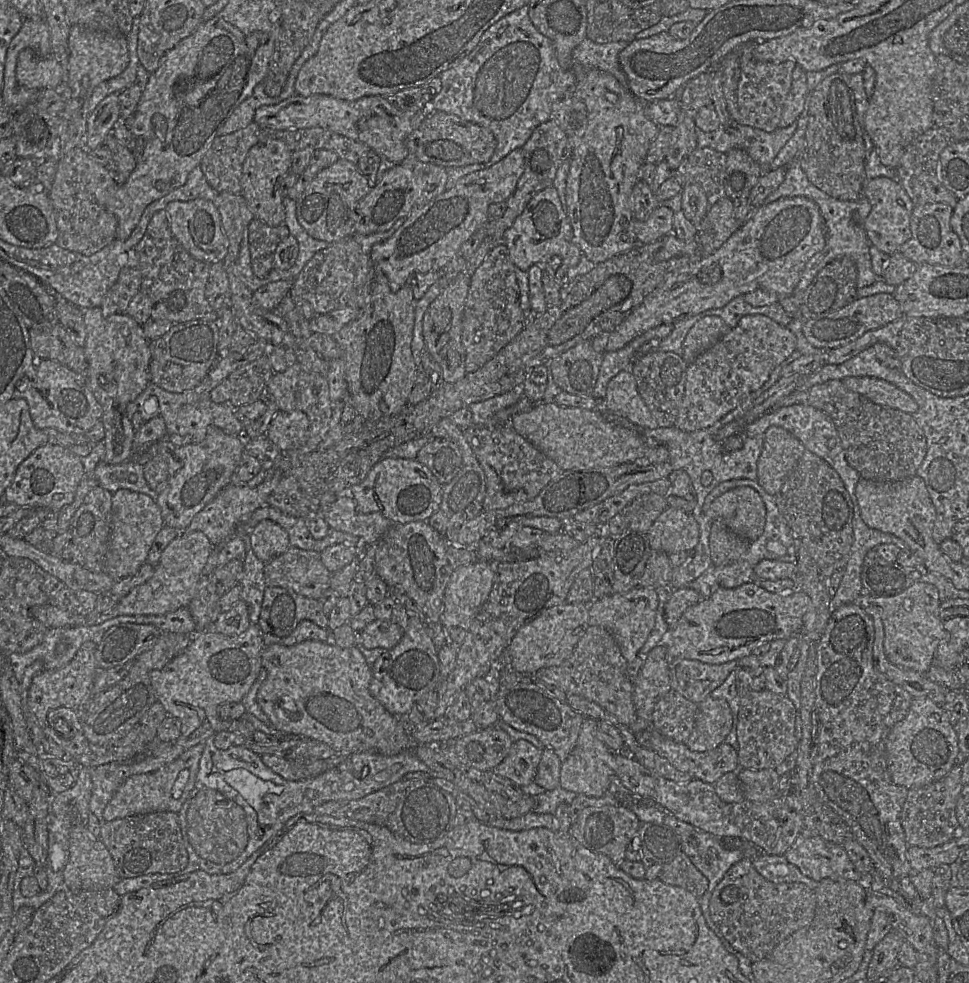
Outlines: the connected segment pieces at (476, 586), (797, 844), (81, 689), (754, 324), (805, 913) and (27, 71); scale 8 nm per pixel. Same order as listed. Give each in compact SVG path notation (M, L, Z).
M476 558L472 563L454 569L444 592L440 623L445 629L458 626L468 630L492 590L494 564Z
M800 833L784 856L803 875L818 882L823 879L859 881L865 878L855 869L842 845L826 841L819 835L805 837Z
M87 641L68 664L58 669L44 670L33 678L28 707L36 715L42 728L48 725L48 716L52 710L60 707L76 709L87 705L91 687L99 671L96 661L97 646L98 644Z
M761 314L743 316L735 327L687 365L684 396L674 426L691 432L714 425L758 390L771 372L796 350L796 344L795 334L771 318Z
M745 857L733 865L716 886L709 911L723 937L754 963L767 957L788 936L808 926L814 919L816 906L814 890L797 882L775 884L757 872L752 858Z
M27 48L18 55L16 78L19 85L28 89L54 88L63 80L63 66L53 54L40 57Z

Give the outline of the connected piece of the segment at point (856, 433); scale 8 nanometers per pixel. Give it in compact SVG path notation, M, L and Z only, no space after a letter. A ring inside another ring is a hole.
M829 380L808 389L796 389L776 401L768 411L794 404L815 407L832 419L848 464L861 478L873 481L898 481L917 475L926 455L926 437L909 413L876 404L847 389L840 380Z

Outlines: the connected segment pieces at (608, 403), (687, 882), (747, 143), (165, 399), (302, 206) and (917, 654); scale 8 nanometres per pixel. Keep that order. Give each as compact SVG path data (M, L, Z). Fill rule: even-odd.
M630 369L620 371L609 381L603 410L621 415L642 427L658 428L656 419L638 392Z
M681 852L671 862L654 864L646 869L644 879L659 880L665 884L679 886L697 898L708 889L708 879L694 866L689 857Z
M732 119L728 127L720 127L712 132L704 132L697 128L698 147L710 147L716 151L727 153L731 149L742 149L763 169L771 168L771 163L789 141L797 129L797 121L787 127L778 127L773 132L767 132L747 125L740 125Z
M150 382L143 392L127 405L126 415L131 419L134 412L139 412L145 422L160 416L165 421L167 435L187 435L192 438L192 443L199 443L205 439L211 425L219 427L228 434L243 436L245 424L237 417L235 409L229 402L213 402L208 397L208 390L170 392Z
M339 159L321 170L296 201L297 219L307 233L317 240L335 243L351 237L354 231L355 212L359 201L374 185L357 168L357 165Z
M916 581L893 596L874 597L866 593L864 604L877 605L881 609L884 651L889 661L925 674L935 661L936 649L948 638L948 632L939 620L938 589L933 584Z

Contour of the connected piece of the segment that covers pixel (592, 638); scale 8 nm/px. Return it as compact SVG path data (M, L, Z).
M589 625L566 660L558 666L539 669L535 678L566 694L595 702L630 727L636 721L636 712L632 699L633 679L627 674L627 663L612 634L604 627Z

